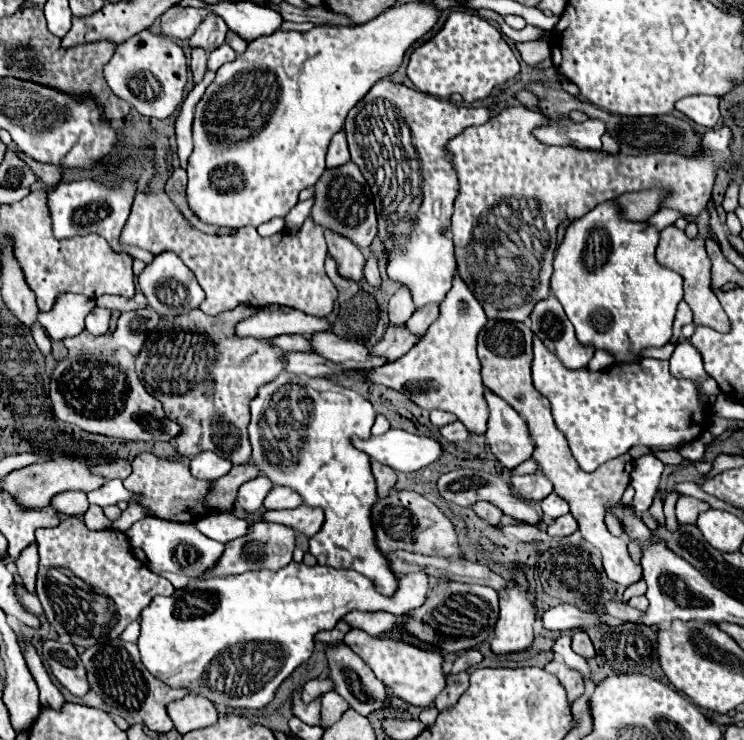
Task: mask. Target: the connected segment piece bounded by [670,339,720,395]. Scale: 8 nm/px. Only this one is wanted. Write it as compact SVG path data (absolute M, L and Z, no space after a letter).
M680 341L670 357L670 373L674 377L686 377L686 379L694 379L700 383L702 391L708 395L718 395L718 383L704 371L702 367L702 357L698 353L698 349L690 343L690 341Z

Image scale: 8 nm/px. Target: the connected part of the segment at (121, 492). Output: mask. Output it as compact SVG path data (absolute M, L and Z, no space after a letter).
M112 479L112 481L106 481L100 489L88 493L88 501L92 505L100 505L100 507L106 507L106 505L118 505L118 503L128 503L134 495L130 491L126 491L126 487L122 485L122 479Z

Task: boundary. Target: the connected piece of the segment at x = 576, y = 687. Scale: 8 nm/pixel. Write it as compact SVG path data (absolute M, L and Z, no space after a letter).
M554 659L554 661L550 661L544 669L546 669L548 673L554 673L554 675L560 679L560 683L564 685L564 689L566 689L566 693L568 693L570 703L572 703L578 695L584 693L584 677L582 677L578 671L574 671L574 669L570 669L568 665L564 665L562 661Z

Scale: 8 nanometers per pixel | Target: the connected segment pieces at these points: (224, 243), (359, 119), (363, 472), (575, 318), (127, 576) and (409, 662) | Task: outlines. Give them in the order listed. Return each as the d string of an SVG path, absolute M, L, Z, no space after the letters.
M138 193L120 239L126 245L138 245L154 255L174 251L192 269L204 289L206 299L198 309L206 315L218 315L244 303L252 307L282 305L326 317L332 313L338 297L334 283L324 271L324 229L312 223L310 217L296 233L284 229L272 237L260 237L254 227L244 227L230 235L206 235L182 217L166 193Z
M388 79L378 81L366 97L348 113L344 131L348 135L348 147L352 161L360 167L364 177L374 177L374 173L368 169L368 127L364 127L364 117L368 117L366 109L368 103L374 99L388 99L398 113L406 119L410 131L412 131L412 143L420 157L420 171L422 171L422 203L416 213L414 225L406 237L404 243L394 243L392 235L386 229L386 219L380 221L380 239L384 241L390 261L388 261L388 275L390 279L398 281L400 285L408 287L412 291L416 307L422 307L426 303L440 303L446 293L452 287L452 275L456 269L454 259L454 245L452 245L452 207L458 195L458 175L450 163L450 155L446 151L448 139L460 135L470 125L482 125L490 119L490 111L486 107L470 107L470 105L458 105L450 99L438 99L432 95L426 95L422 91L410 89L400 83L392 83Z
M302 375L300 393L282 393L282 385L266 383L260 387L256 397L250 403L250 443L252 443L252 461L264 475L272 479L274 485L286 485L294 491L300 491L302 499L310 507L322 507L326 513L324 527L310 539L310 553L316 555L320 565L336 567L336 569L354 569L376 583L384 595L392 595L396 591L394 573L388 567L388 559L384 553L376 549L374 529L370 523L370 507L376 503L376 483L370 471L370 459L366 453L352 447L350 437L370 437L370 427L374 423L376 411L368 399L358 395L352 389L342 387L330 379L314 379Z
M604 201L584 217L572 221L554 257L550 285L574 325L580 343L592 343L596 349L610 351L618 363L630 363L638 361L638 353L642 349L662 347L670 341L674 313L684 297L684 291L682 277L656 261L654 251L658 241L660 231L654 225L622 219L620 205L614 201Z
M68 517L58 527L38 529L36 545L40 555L36 593L44 615L58 635L68 635L78 647L116 639L156 595L174 593L168 579L152 573L134 557L122 531L92 531L80 517Z
M352 629L346 637L344 643L364 659L364 663L374 671L374 675L386 685L390 687L392 695L418 705L418 707L428 707L434 703L436 695L444 689L446 681L444 681L444 673L442 673L442 657L440 653L432 653L432 651L422 651L416 649L412 645L406 645L402 641L394 641L390 637L386 639L376 639L370 637L368 633L364 633L362 629Z

